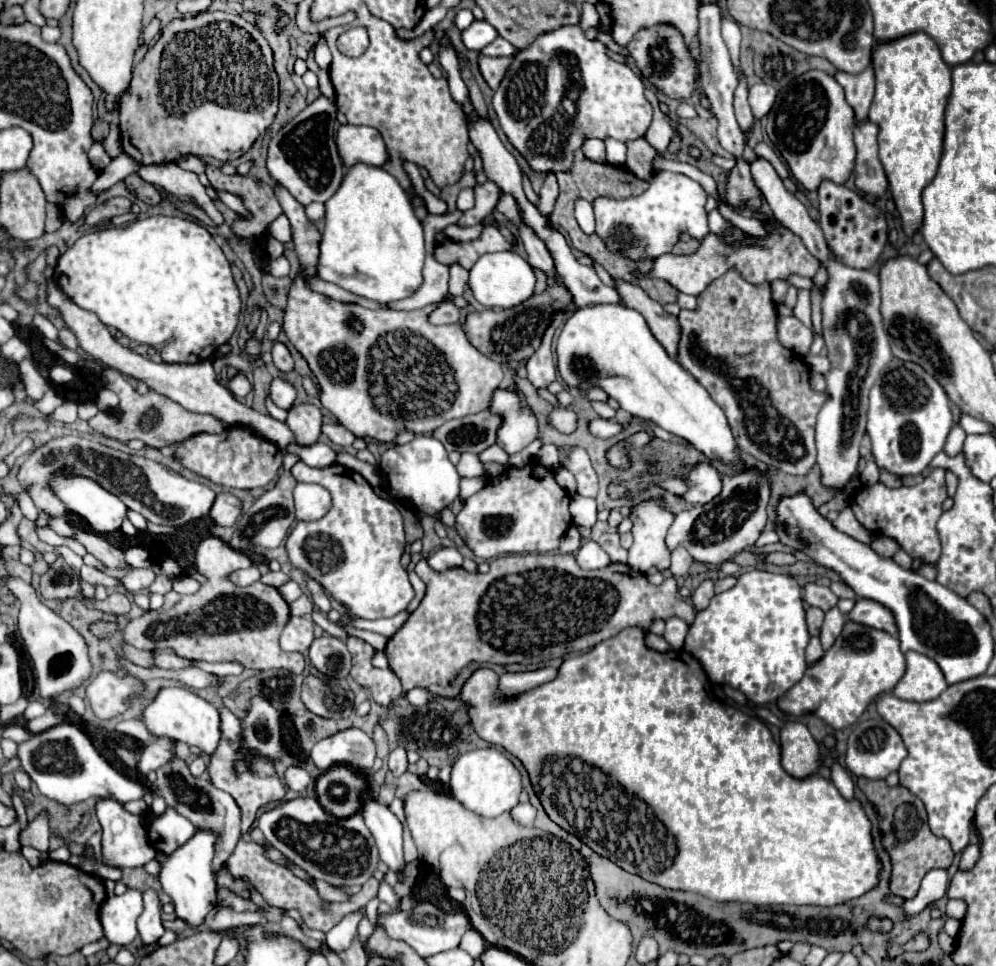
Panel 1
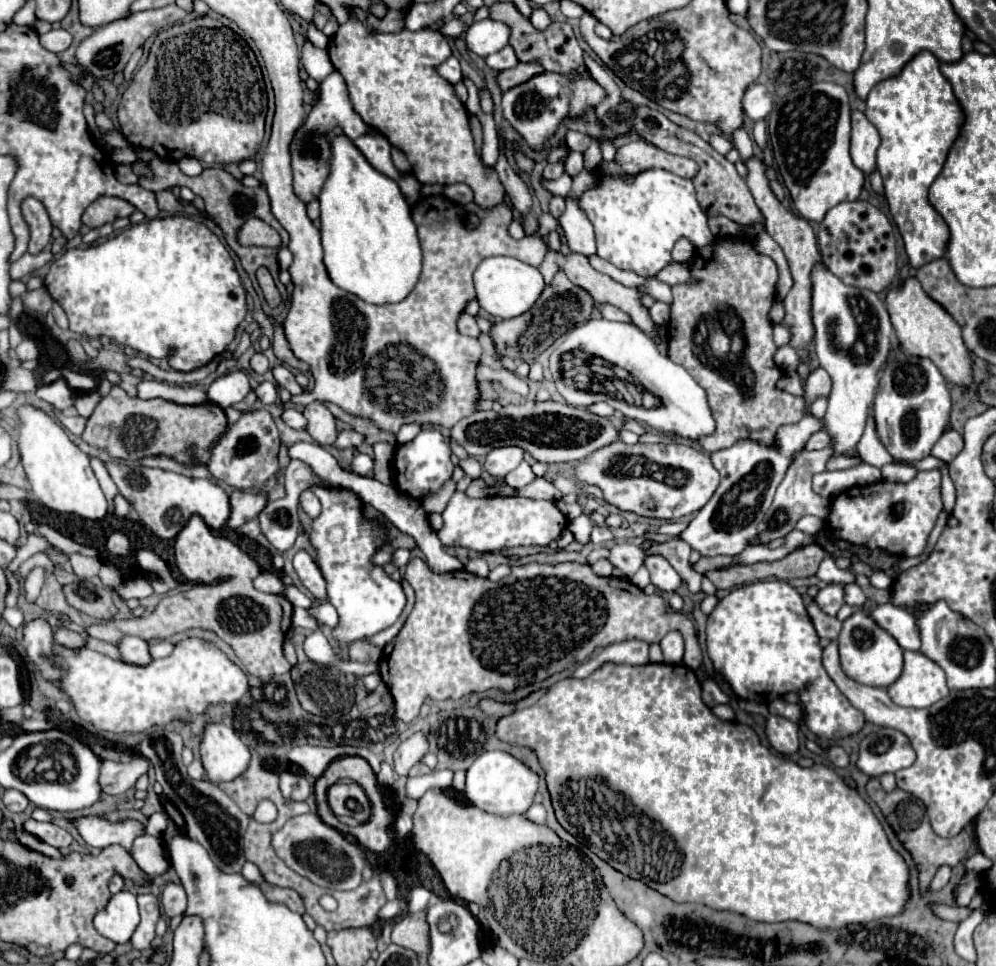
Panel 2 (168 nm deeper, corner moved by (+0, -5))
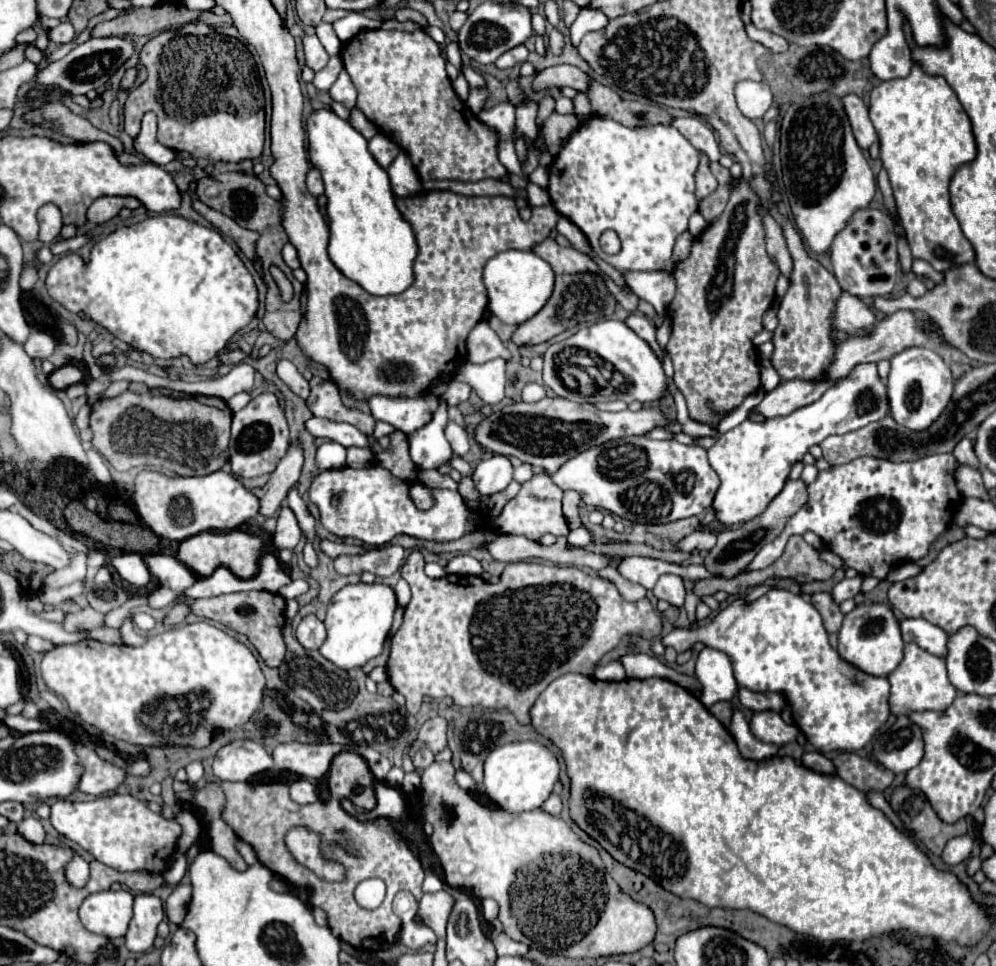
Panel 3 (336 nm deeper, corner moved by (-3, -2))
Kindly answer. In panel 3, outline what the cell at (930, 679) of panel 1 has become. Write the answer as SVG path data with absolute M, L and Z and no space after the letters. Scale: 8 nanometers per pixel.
M907 644L903 652L901 664L887 676L891 684L889 692L889 706L895 716L923 712L923 710L945 710L957 696L955 686L947 678L945 660L939 656L929 654L927 650L919 648L917 644Z

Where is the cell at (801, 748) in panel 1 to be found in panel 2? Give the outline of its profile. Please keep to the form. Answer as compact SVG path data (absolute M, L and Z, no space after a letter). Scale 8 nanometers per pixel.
M768 715L766 717L766 737L770 741L770 745L782 753L782 755L790 755L798 751L798 723L792 723L784 717L778 715Z

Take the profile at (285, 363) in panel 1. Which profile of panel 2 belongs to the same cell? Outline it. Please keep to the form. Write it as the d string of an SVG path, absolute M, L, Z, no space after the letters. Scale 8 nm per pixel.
M278 365L278 367L272 369L272 373L274 373L276 383L278 383L280 387L284 387L286 391L290 391L290 395L298 395L298 393L302 393L302 387L296 383L296 379L294 379L294 375L292 375L292 371L290 371L288 367Z

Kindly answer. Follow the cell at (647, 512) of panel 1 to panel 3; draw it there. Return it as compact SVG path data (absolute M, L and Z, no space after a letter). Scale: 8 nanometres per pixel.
M663 574L655 588L653 588L653 594L657 598L663 598L667 600L669 604L673 606L683 606L685 602L685 586L683 586L683 578L681 576L675 576L675 574Z

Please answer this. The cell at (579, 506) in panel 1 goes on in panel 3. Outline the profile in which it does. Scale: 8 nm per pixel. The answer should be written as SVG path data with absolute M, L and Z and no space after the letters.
M581 526L581 528L575 528L575 530L571 530L569 532L569 544L573 544L573 546L585 546L585 544L589 544L591 540L593 540L593 536Z

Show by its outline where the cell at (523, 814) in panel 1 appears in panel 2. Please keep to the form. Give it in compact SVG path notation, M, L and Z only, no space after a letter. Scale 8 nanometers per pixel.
M534 803L534 805L532 805L532 809L528 809L526 817L528 817L530 821L544 823L544 821L546 821L546 809L544 809L544 805L542 805L542 803Z

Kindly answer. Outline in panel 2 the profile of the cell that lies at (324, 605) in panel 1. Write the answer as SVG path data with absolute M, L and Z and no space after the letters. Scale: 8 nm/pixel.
M300 549L294 555L294 569L302 581L302 585L318 599L324 601L326 599L326 581L322 577L320 567L316 565L314 557L310 553L306 553L304 549Z

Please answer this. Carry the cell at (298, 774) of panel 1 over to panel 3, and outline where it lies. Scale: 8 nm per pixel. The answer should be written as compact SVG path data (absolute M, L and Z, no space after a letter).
M299 778L299 780L291 782L289 784L289 792L291 792L291 798L297 804L311 804L311 802L317 802L317 798L319 798L315 786L305 778Z

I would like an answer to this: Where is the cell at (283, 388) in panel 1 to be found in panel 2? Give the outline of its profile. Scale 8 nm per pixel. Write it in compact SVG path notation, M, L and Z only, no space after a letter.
M286 409L282 417L284 417L284 423L290 425L292 429L296 429L296 431L306 431L306 417L304 417L300 411L296 411L296 409Z

